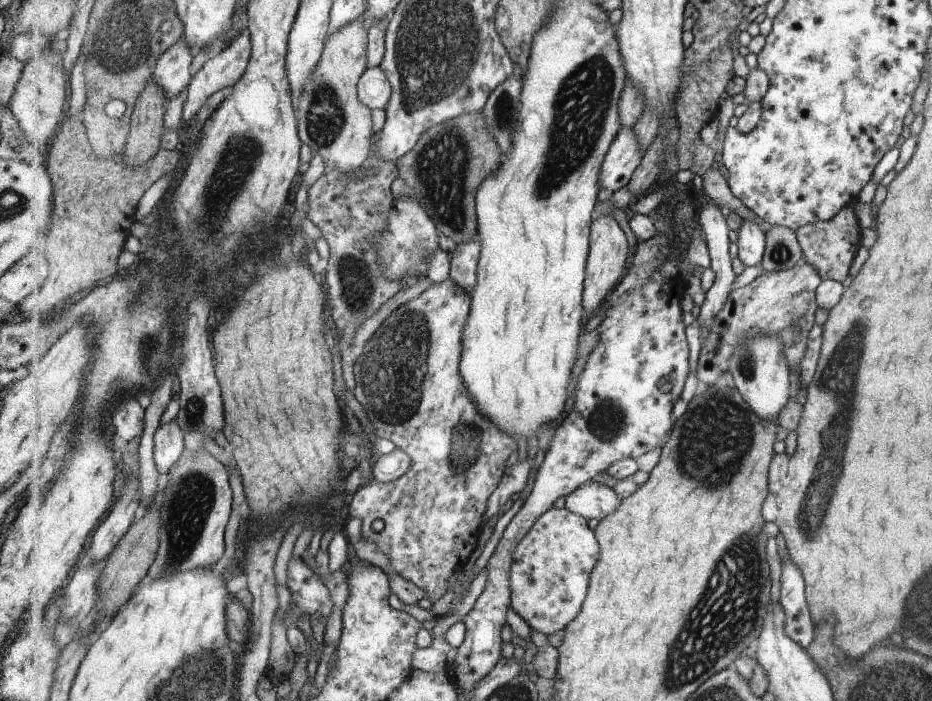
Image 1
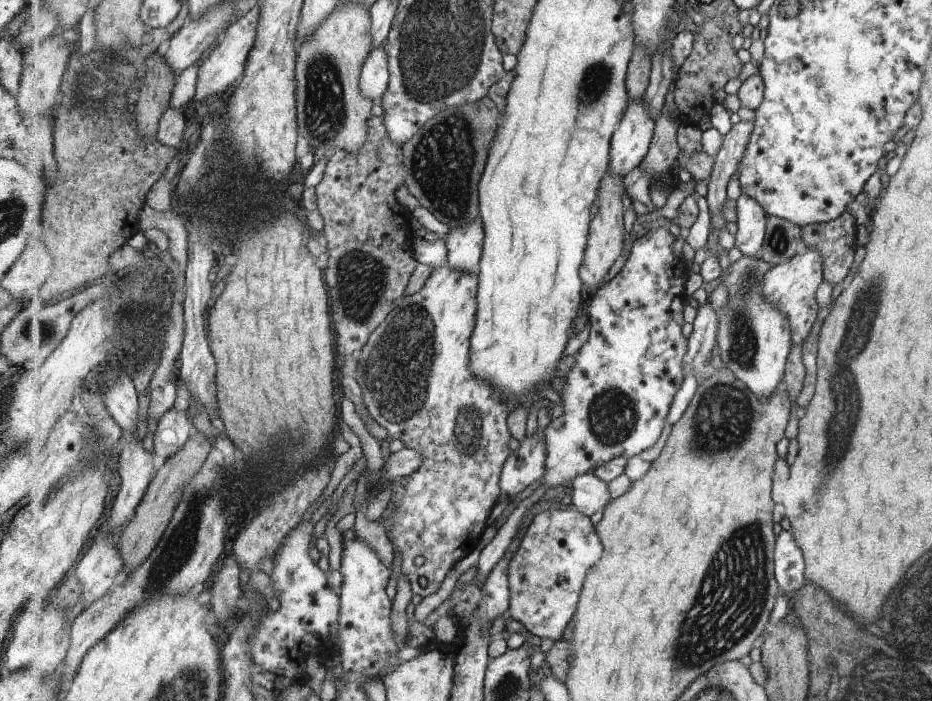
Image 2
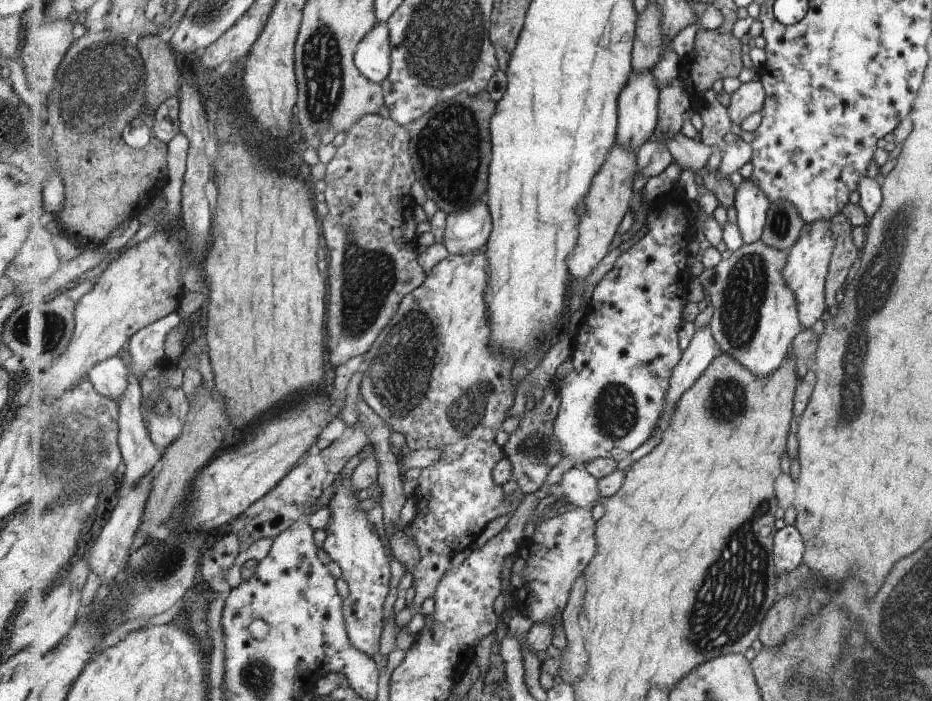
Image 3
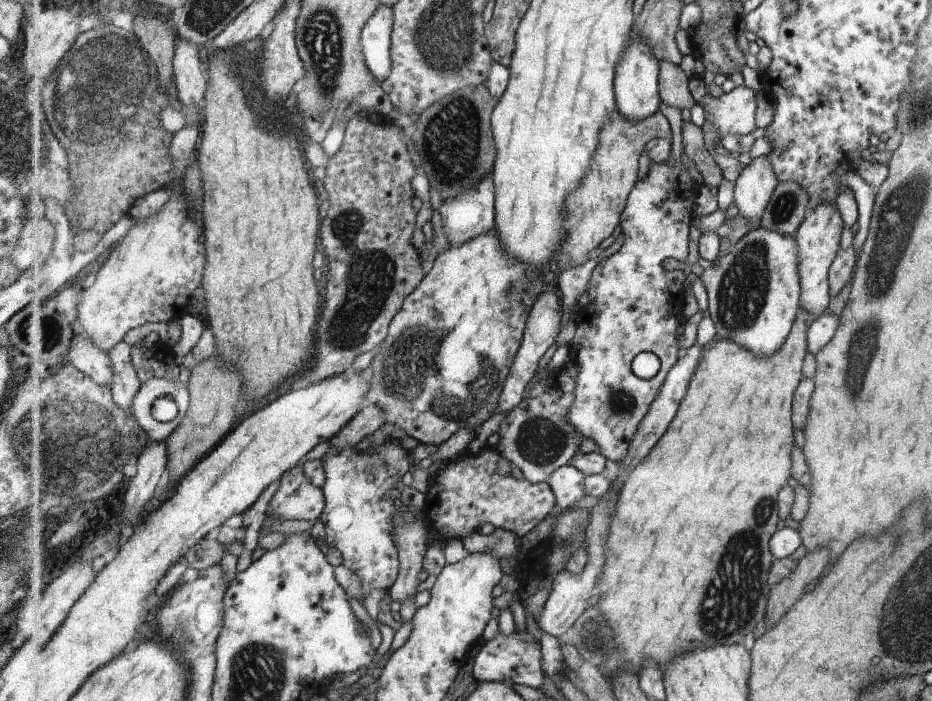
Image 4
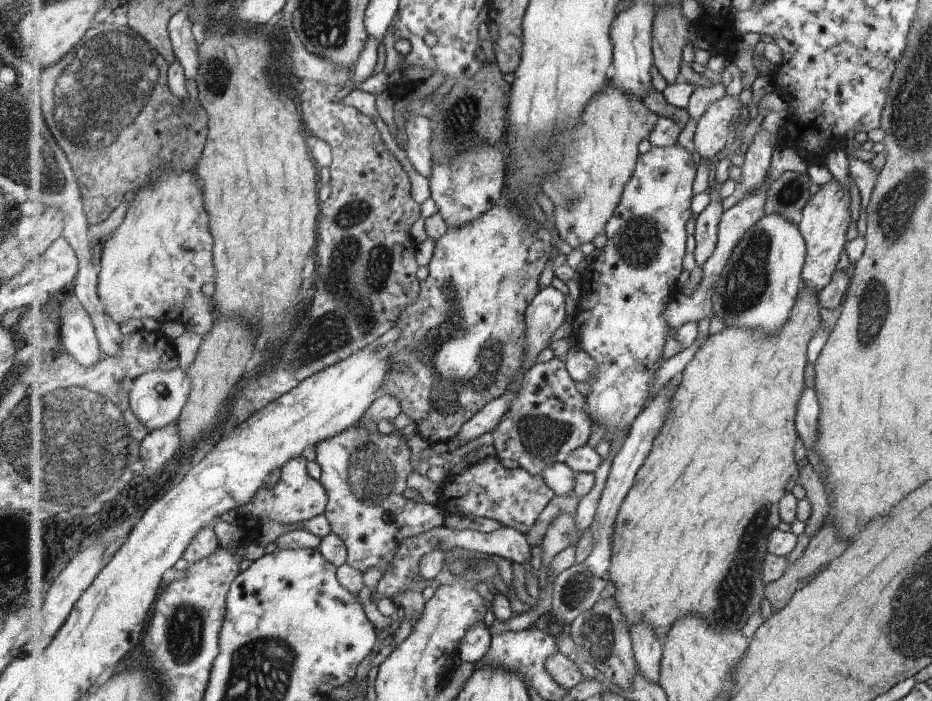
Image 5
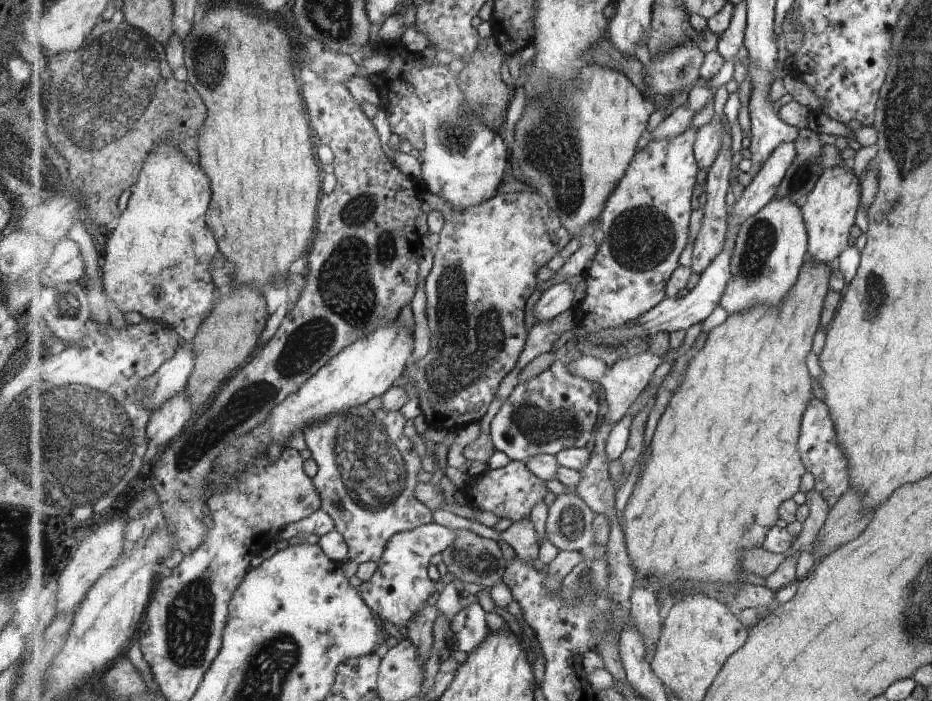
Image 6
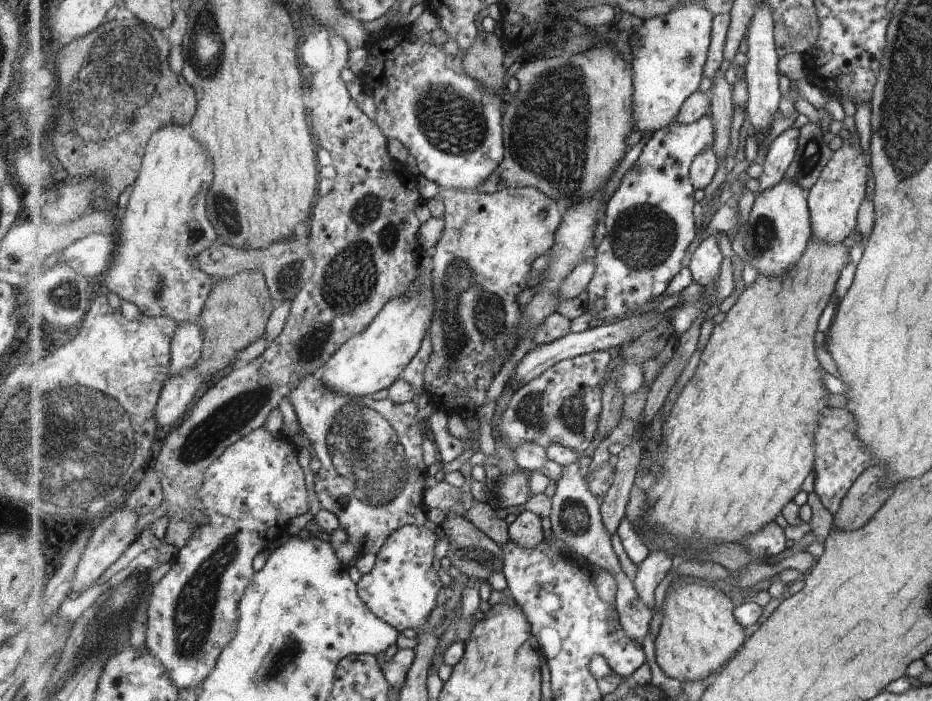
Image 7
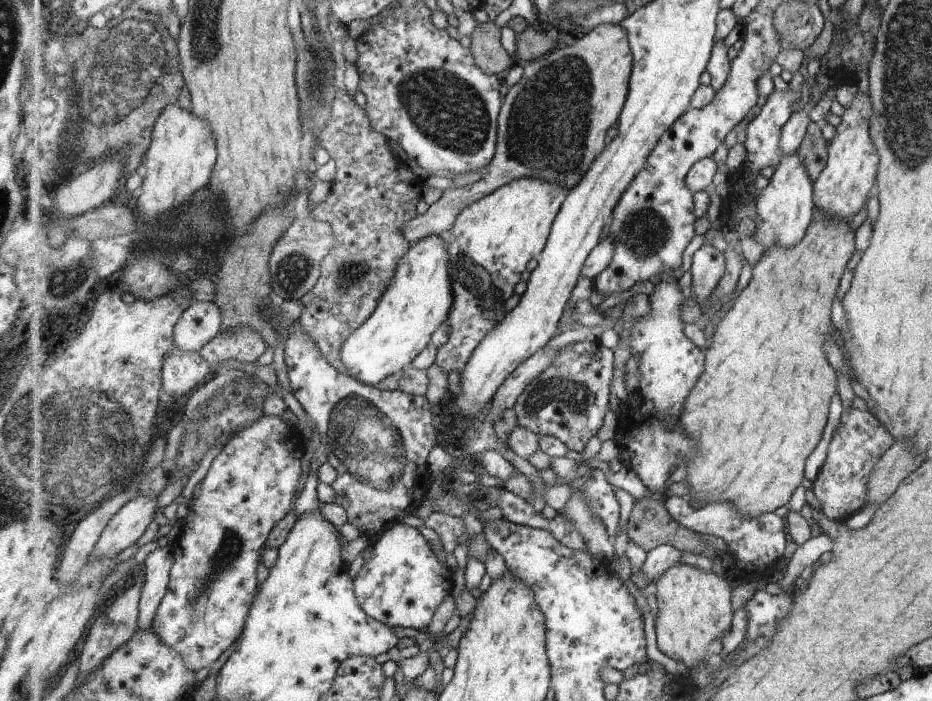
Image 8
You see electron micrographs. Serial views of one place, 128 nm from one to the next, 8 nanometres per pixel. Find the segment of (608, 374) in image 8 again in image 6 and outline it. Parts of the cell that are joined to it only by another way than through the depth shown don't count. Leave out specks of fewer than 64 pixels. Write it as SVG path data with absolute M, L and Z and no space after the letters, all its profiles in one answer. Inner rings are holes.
M559 356L547 369L516 385L492 420L492 441L513 461L526 462L541 453L557 454L563 449L584 447L591 442L599 422L599 400L593 382L570 369L570 357Z

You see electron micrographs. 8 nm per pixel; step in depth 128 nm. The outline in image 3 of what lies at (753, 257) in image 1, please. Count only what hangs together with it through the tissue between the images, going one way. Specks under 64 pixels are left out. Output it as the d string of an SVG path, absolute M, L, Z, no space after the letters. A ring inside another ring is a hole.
M743 179L736 189L734 208L744 242L762 238L772 202L768 194L753 179Z

